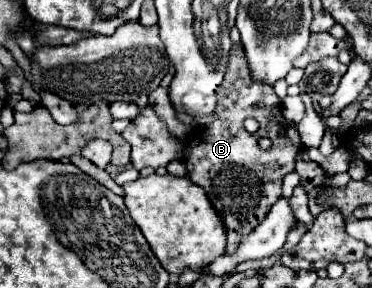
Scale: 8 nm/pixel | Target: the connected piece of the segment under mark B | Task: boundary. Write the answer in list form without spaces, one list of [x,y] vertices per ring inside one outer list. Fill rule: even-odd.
[[[239,44],[231,46],[229,52],[229,66],[221,84],[221,90],[217,92],[217,110],[215,110],[217,120],[207,124],[203,130],[199,130],[195,136],[191,136],[189,140],[195,142],[195,146],[189,148],[187,156],[185,156],[185,166],[189,170],[189,178],[193,182],[197,182],[211,198],[215,210],[219,212],[221,218],[225,218],[225,226],[227,226],[227,252],[235,252],[235,246],[265,218],[265,214],[271,210],[271,206],[281,198],[281,180],[287,172],[295,170],[295,160],[301,154],[303,146],[301,146],[301,138],[297,134],[297,126],[287,122],[281,114],[281,100],[277,98],[273,86],[261,86],[261,82],[253,82],[253,78],[249,78],[249,66],[245,62],[245,50]],[[257,114],[257,120],[261,122],[261,130],[257,134],[249,134],[244,126],[244,120],[248,117],[254,117]],[[269,136],[273,140],[271,150],[261,150],[257,140]]]

